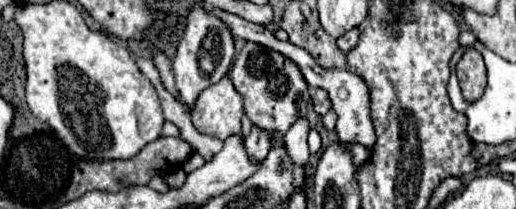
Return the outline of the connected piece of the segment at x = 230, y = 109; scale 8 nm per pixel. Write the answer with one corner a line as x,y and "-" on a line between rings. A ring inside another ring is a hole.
222,77
218,83
200,93
192,109
192,123
200,133
226,139
242,133
242,115
242,97
236,93
232,81

